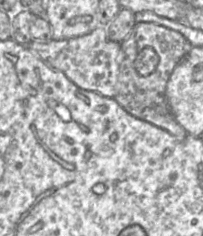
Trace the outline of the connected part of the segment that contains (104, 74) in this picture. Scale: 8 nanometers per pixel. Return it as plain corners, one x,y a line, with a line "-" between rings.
99,25
89,34
64,40
40,42
32,40
27,47
52,68
62,71
82,89
114,98
119,74
118,54
120,43
110,40
105,26

